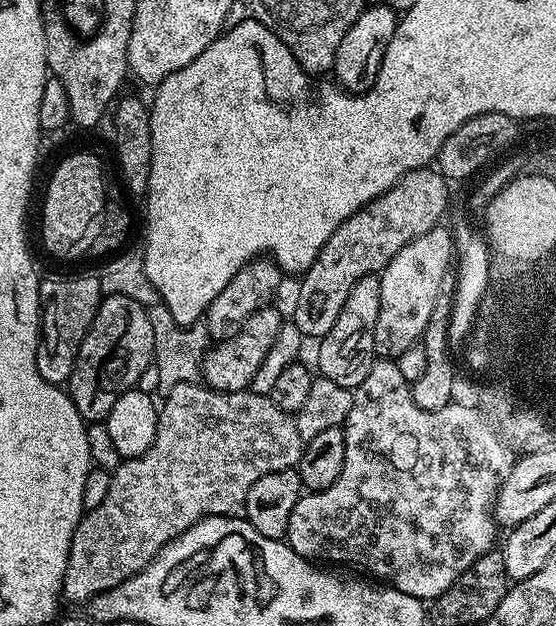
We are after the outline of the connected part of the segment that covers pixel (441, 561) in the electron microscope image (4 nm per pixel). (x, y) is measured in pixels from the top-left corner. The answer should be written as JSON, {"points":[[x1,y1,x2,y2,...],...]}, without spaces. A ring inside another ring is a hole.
{"points":[[376,360,373,368,369,368,369,376,361,380,361,384,351,391,351,395,353,396,353,408,349,408,347,421,342,425,345,432,345,464,341,464,341,476,337,476,337,480,333,480,329,488,304,493,303,497,297,500,297,508,293,508,293,516,289,516,289,528,285,541,293,548,293,552,297,552,302,558,318,560,323,564,344,562,347,566,356,566,359,569,356,571,366,572,372,579,382,580,386,585,414,598,420,600,440,598,482,554,488,554,496,545,497,523,493,507,499,489,505,484,511,469,515,467,516,455,503,441,499,431,495,429,495,423,483,413,478,405,462,406,459,400,455,400,450,406,440,410,426,410,418,406,411,395,411,383,405,380,405,376,401,376,398,361]]}

